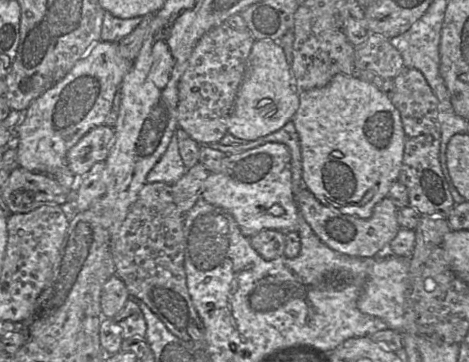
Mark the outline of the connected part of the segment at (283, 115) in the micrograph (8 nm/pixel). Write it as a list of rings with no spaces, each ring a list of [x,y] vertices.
[[[271,39],[255,40],[229,115],[228,133],[245,141],[264,137],[291,121],[299,105],[300,92],[280,42]]]

